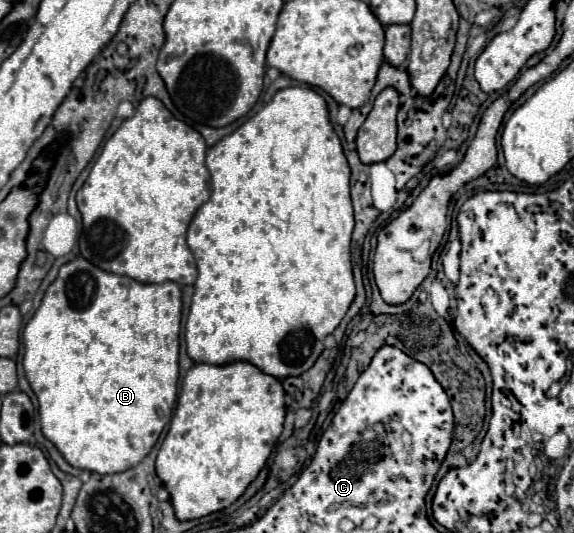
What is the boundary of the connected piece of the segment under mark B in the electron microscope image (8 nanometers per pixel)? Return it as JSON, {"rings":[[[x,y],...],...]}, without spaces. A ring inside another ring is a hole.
{"rings":[[[76,257],[74,261],[60,267],[56,281],[46,289],[38,311],[26,323],[22,339],[24,339],[24,371],[26,371],[28,383],[30,383],[34,395],[38,399],[38,415],[40,415],[42,433],[48,441],[54,443],[54,447],[62,453],[62,457],[72,467],[86,469],[86,471],[100,473],[100,475],[110,475],[110,473],[120,473],[120,471],[132,469],[152,451],[162,429],[170,423],[172,409],[174,409],[174,403],[176,403],[178,373],[180,373],[180,369],[178,369],[180,311],[182,311],[182,293],[180,293],[180,287],[172,281],[166,281],[166,283],[160,283],[160,285],[138,283],[130,277],[120,277],[120,275],[102,271],[96,265],[84,261],[84,257]]]}

